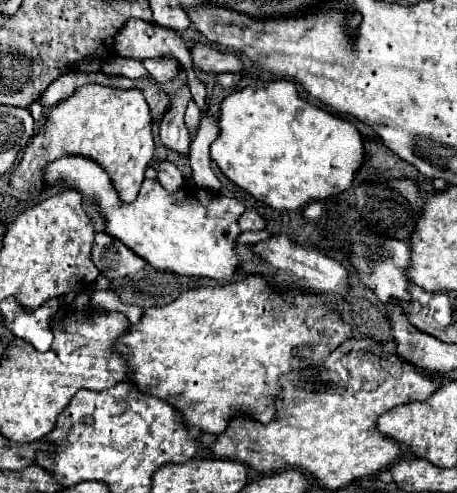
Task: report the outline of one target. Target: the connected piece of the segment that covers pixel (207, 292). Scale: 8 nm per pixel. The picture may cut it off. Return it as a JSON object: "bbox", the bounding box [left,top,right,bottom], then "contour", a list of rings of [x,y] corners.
{"bbox":[115,276,351,434],"contour":[[[247,276],[223,286],[197,288],[183,292],[177,300],[165,306],[143,310],[139,324],[115,342],[115,352],[123,356],[129,368],[129,380],[143,392],[165,400],[181,412],[183,424],[209,434],[221,434],[231,414],[247,412],[259,422],[275,418],[275,394],[279,392],[277,378],[281,374],[307,368],[325,360],[343,340],[351,338],[351,328],[341,322],[339,314],[315,296],[291,290],[277,294],[261,276]]]}

